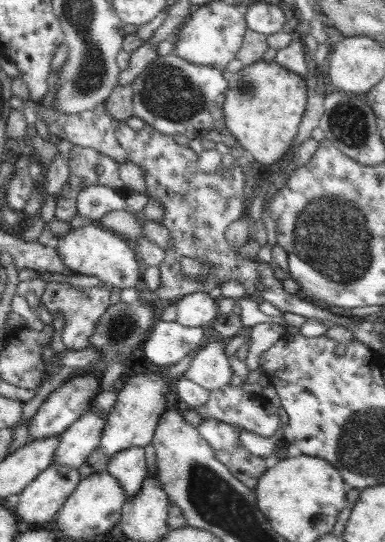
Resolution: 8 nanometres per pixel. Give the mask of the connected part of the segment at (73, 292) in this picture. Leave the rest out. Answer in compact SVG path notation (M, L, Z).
M50 281L46 283L44 293L40 299L41 303L49 310L53 316L57 312L62 312L66 319L62 329L62 341L68 350L80 351L90 346L90 337L96 331L96 325L100 317L110 307L110 292L104 289L104 286L89 287L72 287L66 282Z

